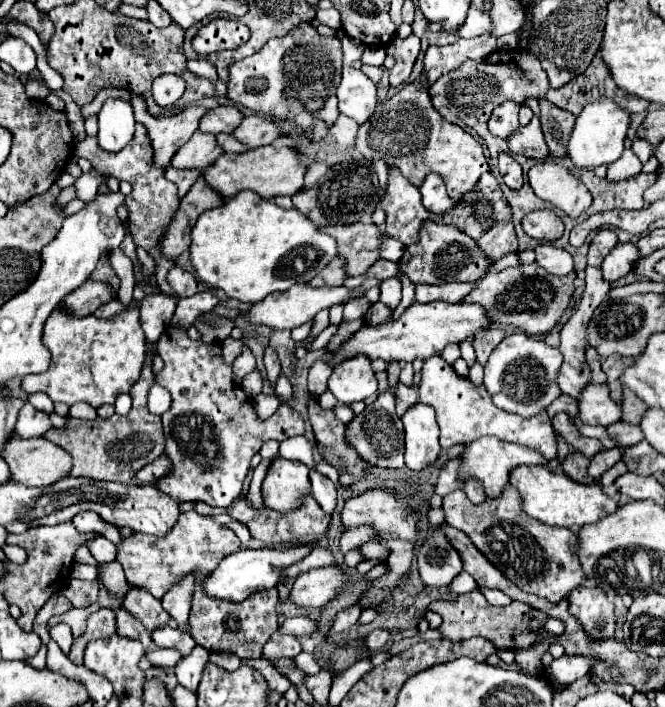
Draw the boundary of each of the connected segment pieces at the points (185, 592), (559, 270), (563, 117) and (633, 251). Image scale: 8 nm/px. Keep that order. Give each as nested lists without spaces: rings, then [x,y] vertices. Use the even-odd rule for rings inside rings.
[[[188,575],[188,587],[186,585],[172,585],[172,589],[162,597],[162,607],[178,621],[178,627],[182,623],[188,623],[188,613],[190,613],[190,603],[194,595],[194,575]]]
[[[538,245],[534,253],[536,253],[536,263],[552,275],[568,275],[574,271],[572,255],[564,249],[556,249],[552,245]]]
[[[538,99],[540,103],[540,125],[548,143],[548,149],[552,155],[564,157],[566,155],[566,143],[572,133],[574,115],[566,109],[556,107],[548,99]]]
[[[632,241],[618,243],[618,245],[604,257],[604,263],[602,263],[604,279],[610,281],[610,283],[614,283],[616,279],[626,277],[626,275],[636,267],[638,259],[640,259],[640,253],[638,253],[636,243],[632,243]]]

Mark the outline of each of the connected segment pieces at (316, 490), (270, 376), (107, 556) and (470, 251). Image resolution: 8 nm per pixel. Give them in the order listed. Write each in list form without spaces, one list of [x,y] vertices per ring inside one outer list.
[[[316,469],[310,471],[310,483],[312,483],[310,493],[316,499],[316,503],[324,509],[324,513],[332,515],[336,507],[336,485]]]
[[[268,347],[266,355],[264,355],[264,363],[266,363],[266,379],[272,387],[276,387],[276,381],[280,377],[280,361],[276,357],[276,353]]]
[[[94,535],[92,541],[88,541],[86,545],[92,553],[92,557],[98,561],[98,563],[108,563],[108,561],[114,561],[116,559],[116,545],[112,541],[108,541],[106,537],[100,537],[100,535]]]
[[[424,221],[420,227],[420,239],[418,243],[404,249],[404,255],[400,259],[400,269],[410,277],[412,283],[450,283],[450,281],[476,281],[484,277],[488,271],[490,261],[476,249],[474,241],[460,233],[454,225],[438,225],[434,221]]]

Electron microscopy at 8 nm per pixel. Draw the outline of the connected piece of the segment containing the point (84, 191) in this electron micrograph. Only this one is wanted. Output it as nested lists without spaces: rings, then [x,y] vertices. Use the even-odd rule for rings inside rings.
[[[92,167],[88,173],[82,173],[82,175],[76,179],[76,183],[74,183],[76,197],[88,202],[92,197],[96,197],[100,185],[104,185],[104,183],[106,183],[106,177]]]

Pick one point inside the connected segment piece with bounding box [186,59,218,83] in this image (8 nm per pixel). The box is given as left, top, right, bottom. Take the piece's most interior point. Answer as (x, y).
(201, 67)

